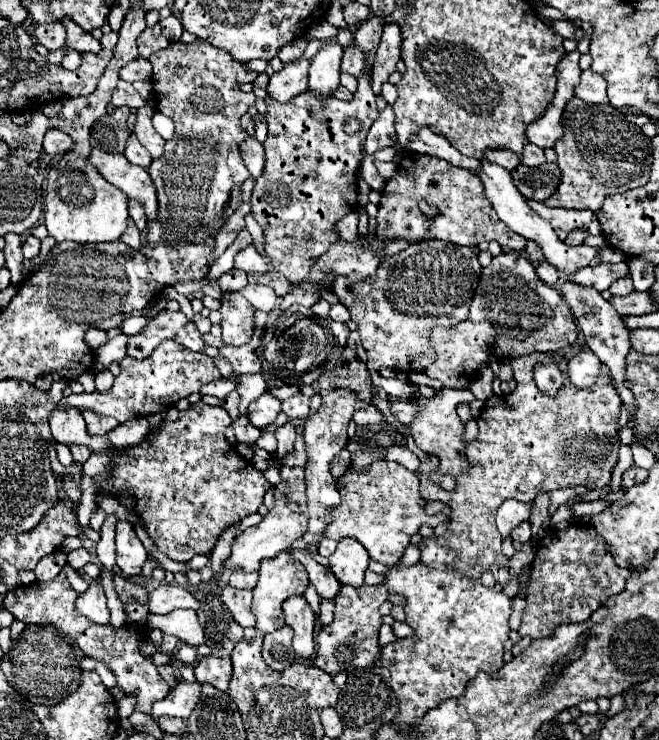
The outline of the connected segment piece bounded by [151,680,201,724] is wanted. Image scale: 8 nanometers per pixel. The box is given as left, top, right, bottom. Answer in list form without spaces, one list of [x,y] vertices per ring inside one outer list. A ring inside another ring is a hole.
[[[181,680],[177,684],[177,688],[167,694],[167,698],[155,702],[155,706],[151,710],[153,722],[159,724],[161,716],[179,716],[179,718],[187,720],[195,708],[195,704],[199,702],[199,696],[201,696],[201,684],[199,682],[187,684]]]

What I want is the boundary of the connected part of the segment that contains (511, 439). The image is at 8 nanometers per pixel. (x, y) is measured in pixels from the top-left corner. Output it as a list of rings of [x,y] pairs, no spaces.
[[[531,354],[527,358],[513,358],[511,362],[517,388],[509,396],[491,396],[479,418],[479,434],[473,442],[467,446],[467,458],[471,462],[471,472],[459,478],[459,488],[453,492],[442,490],[429,480],[430,472],[439,465],[439,460],[432,455],[419,466],[421,496],[431,502],[439,500],[447,506],[451,506],[451,522],[447,532],[441,538],[425,538],[419,544],[421,550],[421,562],[425,566],[431,566],[433,570],[455,570],[463,574],[465,578],[479,580],[483,572],[491,570],[493,564],[499,568],[509,570],[509,558],[501,552],[501,534],[495,526],[495,512],[501,506],[503,500],[513,498],[519,502],[533,502],[537,494],[541,492],[553,492],[557,488],[575,488],[575,486],[591,486],[591,488],[603,488],[611,480],[611,470],[617,464],[617,452],[619,452],[619,436],[617,436],[617,420],[621,414],[621,398],[617,390],[611,384],[607,366],[601,366],[599,380],[585,390],[575,388],[567,378],[563,382],[563,388],[557,392],[557,396],[543,394],[535,380],[533,370],[537,364],[547,364],[547,358],[541,354]]]

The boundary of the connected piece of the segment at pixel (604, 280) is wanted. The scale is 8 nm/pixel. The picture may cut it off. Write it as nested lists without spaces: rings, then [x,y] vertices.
[[[617,262],[617,264],[599,264],[599,266],[587,266],[579,270],[579,274],[573,276],[575,282],[581,286],[591,286],[597,292],[607,290],[615,280],[629,276],[629,266],[627,262]]]

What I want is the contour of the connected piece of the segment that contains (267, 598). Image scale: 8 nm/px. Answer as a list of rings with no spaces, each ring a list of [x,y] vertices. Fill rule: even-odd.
[[[279,552],[275,558],[261,562],[259,582],[253,590],[253,614],[257,616],[257,628],[263,632],[275,632],[275,630],[283,628],[285,626],[283,610],[281,610],[283,600],[293,594],[303,594],[307,584],[309,584],[309,580],[307,580],[307,572],[305,572],[303,564],[293,560],[289,552]]]

